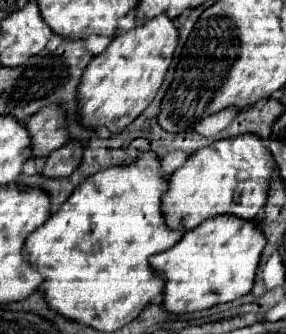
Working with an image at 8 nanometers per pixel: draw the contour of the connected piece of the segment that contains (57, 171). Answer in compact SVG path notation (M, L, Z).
M72 142L72 144L66 144L58 150L54 150L48 158L46 158L46 164L42 168L42 176L46 178L66 178L70 176L80 160L82 160L82 146L78 142Z

